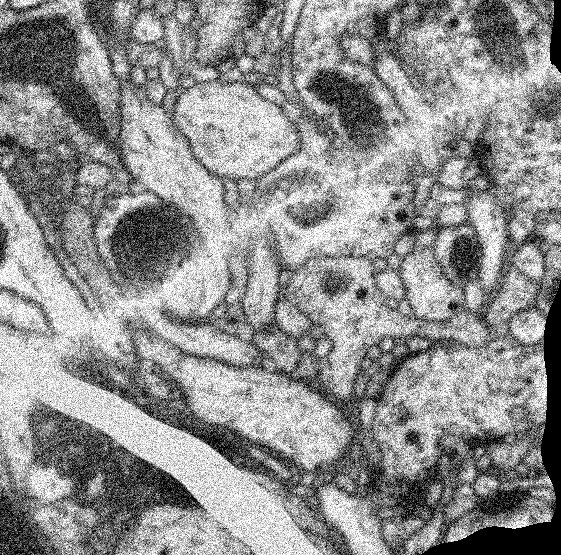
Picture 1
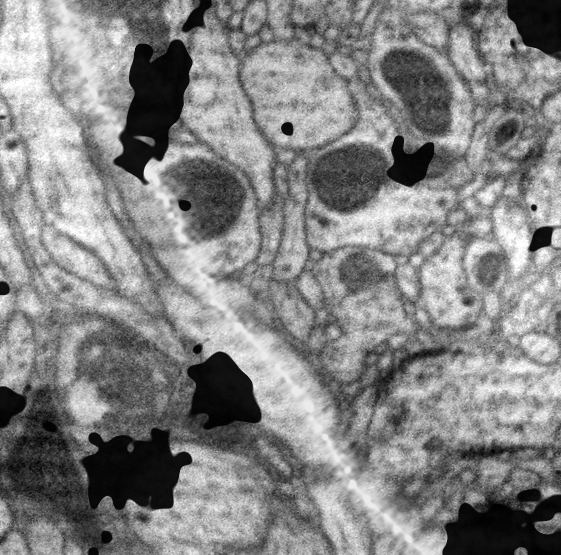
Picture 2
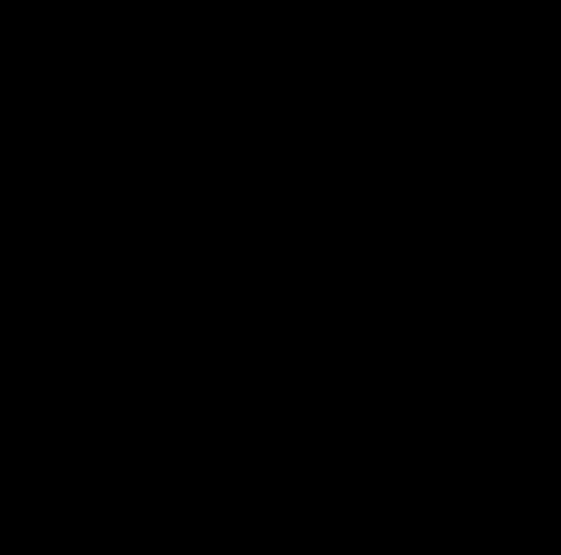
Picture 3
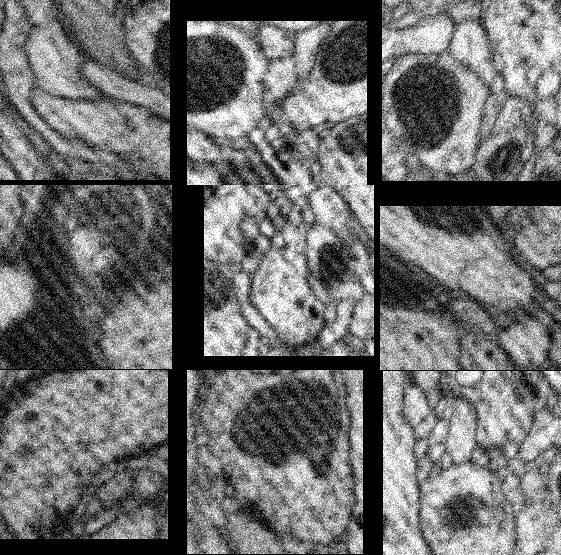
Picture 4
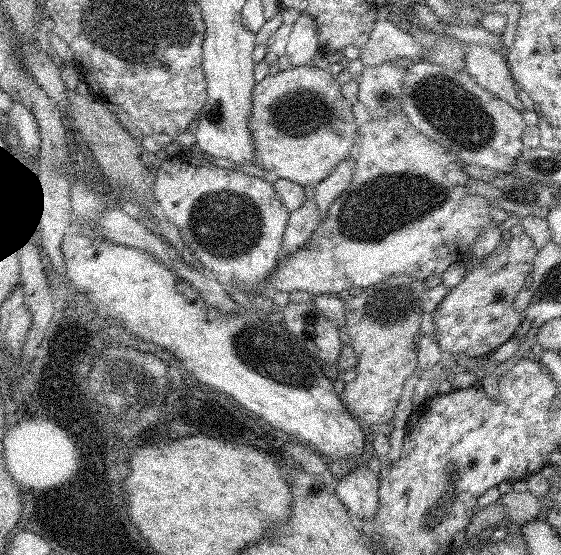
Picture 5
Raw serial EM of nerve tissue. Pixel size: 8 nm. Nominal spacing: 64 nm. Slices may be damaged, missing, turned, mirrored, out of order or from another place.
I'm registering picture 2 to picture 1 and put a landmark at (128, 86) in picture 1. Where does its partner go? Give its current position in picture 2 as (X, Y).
(208, 34)

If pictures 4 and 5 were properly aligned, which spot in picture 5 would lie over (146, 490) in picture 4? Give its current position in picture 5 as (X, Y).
(528, 515)

